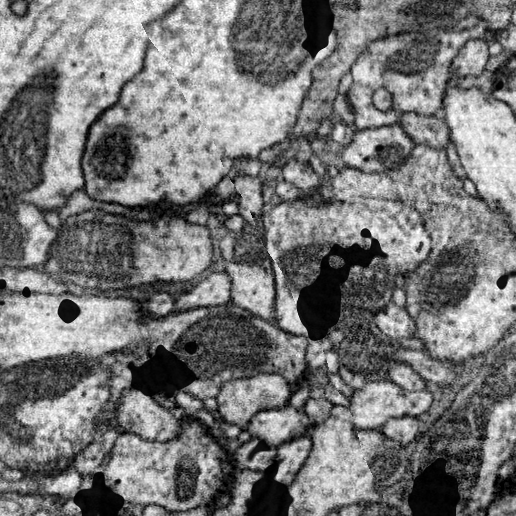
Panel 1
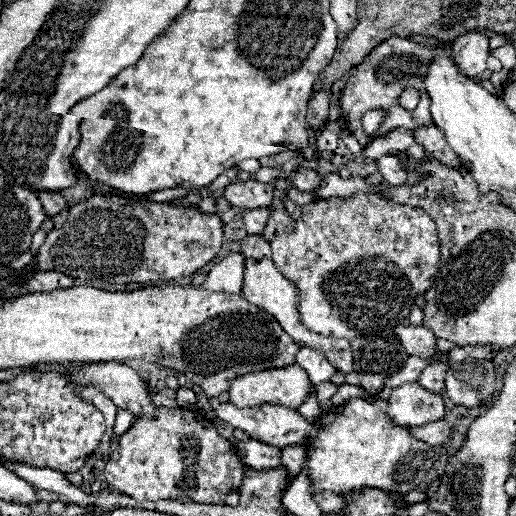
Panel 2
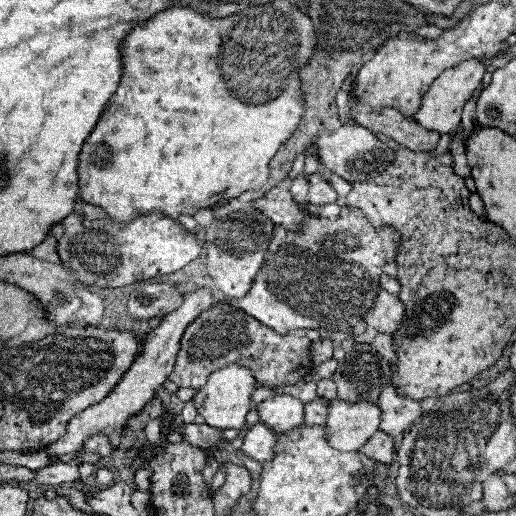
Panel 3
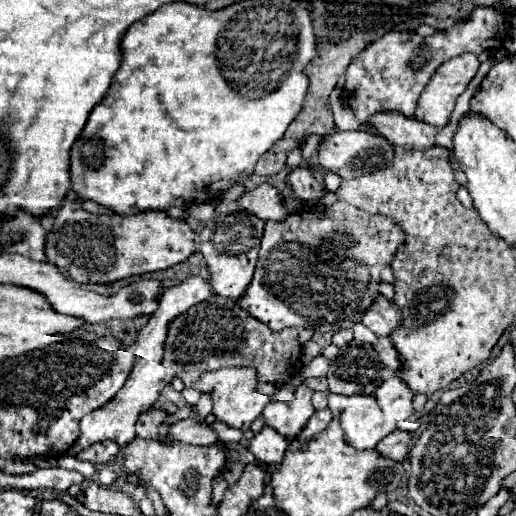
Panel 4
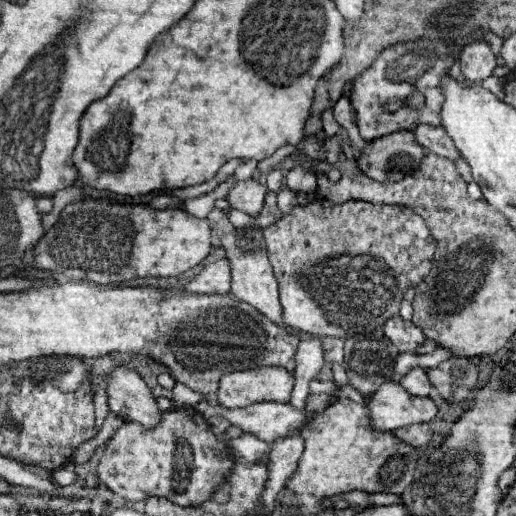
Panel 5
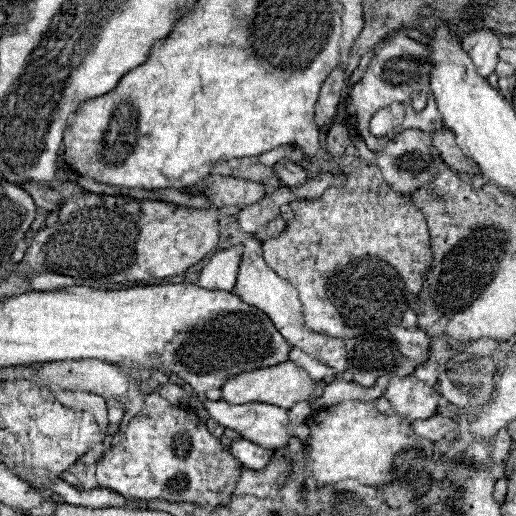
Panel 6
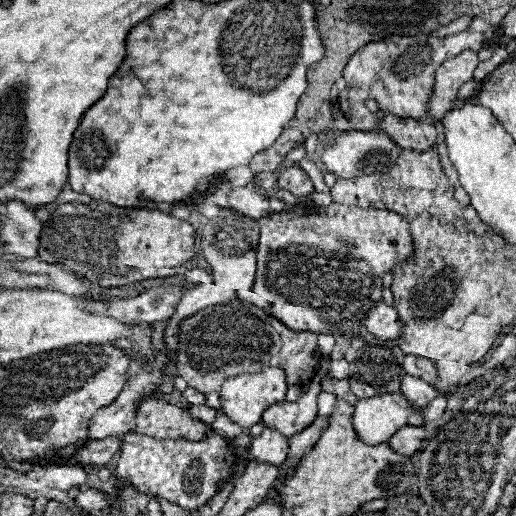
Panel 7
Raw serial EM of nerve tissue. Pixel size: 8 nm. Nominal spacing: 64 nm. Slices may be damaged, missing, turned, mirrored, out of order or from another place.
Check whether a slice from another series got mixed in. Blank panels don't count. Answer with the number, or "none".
none

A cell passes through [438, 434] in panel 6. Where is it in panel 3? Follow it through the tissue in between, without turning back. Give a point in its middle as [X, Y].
[381, 447]

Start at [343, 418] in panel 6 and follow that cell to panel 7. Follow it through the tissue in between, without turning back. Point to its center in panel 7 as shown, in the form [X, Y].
[330, 484]

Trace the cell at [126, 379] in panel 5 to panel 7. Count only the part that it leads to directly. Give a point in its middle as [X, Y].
[155, 418]

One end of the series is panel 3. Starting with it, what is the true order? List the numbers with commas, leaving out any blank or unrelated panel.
3, 4, 7, 1, 5, 2, 6

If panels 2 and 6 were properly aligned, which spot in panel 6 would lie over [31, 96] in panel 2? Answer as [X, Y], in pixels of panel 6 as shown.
[39, 97]

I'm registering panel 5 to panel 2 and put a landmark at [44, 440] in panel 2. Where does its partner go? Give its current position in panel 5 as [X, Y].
[36, 439]

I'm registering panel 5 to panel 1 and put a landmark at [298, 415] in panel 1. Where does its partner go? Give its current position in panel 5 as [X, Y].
[295, 408]

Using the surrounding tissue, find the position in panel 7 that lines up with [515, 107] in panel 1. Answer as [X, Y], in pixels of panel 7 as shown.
[507, 112]

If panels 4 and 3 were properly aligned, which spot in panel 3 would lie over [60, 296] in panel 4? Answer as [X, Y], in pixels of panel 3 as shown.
[68, 298]

